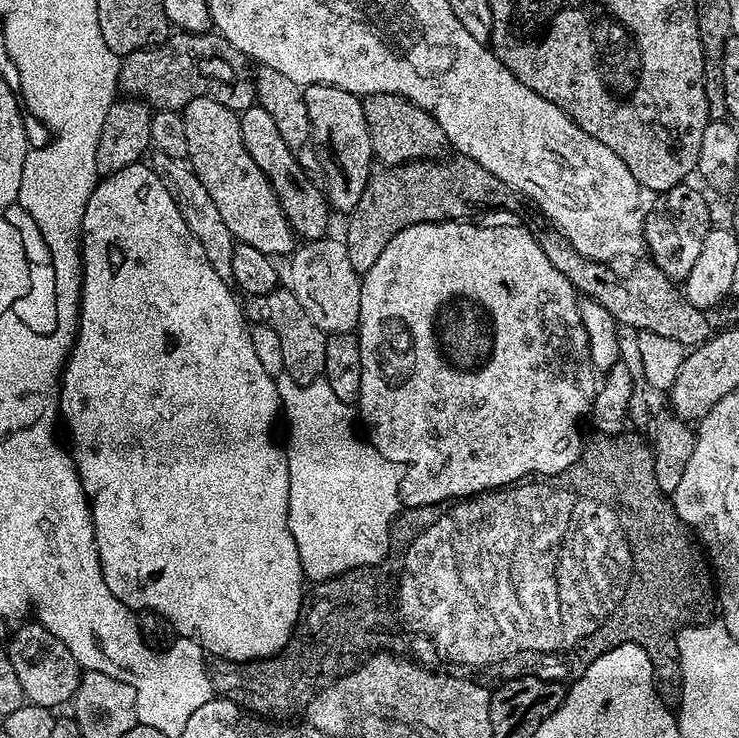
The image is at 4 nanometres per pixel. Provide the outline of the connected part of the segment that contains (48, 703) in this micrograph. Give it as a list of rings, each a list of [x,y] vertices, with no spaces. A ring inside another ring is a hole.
[[[38,622],[24,624],[6,644],[10,666],[14,666],[14,674],[18,674],[18,682],[22,685],[25,701],[43,708],[59,709],[59,704],[67,705],[78,690],[78,682],[82,675],[80,664],[66,650],[50,630],[43,628]]]

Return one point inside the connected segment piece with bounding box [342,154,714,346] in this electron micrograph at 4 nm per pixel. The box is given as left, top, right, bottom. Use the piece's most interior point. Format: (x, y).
(398, 196)

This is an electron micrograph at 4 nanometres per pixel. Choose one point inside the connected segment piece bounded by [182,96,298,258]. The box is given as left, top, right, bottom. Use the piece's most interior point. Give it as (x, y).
(217, 156)

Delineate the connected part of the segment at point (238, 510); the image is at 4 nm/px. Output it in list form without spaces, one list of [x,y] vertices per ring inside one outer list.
[[[137,162],[118,170],[113,176],[105,176],[97,183],[96,189],[90,194],[86,202],[86,210],[82,214],[82,226],[80,227],[80,263],[82,275],[80,278],[80,325],[76,328],[76,341],[72,343],[72,352],[68,361],[64,364],[64,375],[60,378],[60,406],[59,415],[68,423],[68,436],[72,439],[70,443],[70,455],[80,475],[80,481],[84,487],[84,493],[88,496],[88,502],[92,505],[92,525],[94,526],[94,538],[98,558],[102,566],[102,574],[106,586],[110,586],[110,594],[122,601],[127,608],[133,610],[147,610],[156,613],[161,621],[164,620],[176,631],[177,637],[194,640],[209,657],[216,660],[234,660],[243,662],[250,660],[264,660],[268,656],[278,654],[285,646],[288,638],[292,636],[297,622],[300,620],[300,613],[306,599],[306,564],[298,558],[298,546],[288,529],[288,499],[290,498],[290,478],[288,477],[288,458],[278,445],[272,441],[272,423],[276,416],[281,415],[280,395],[276,389],[274,377],[266,374],[262,362],[258,362],[258,354],[254,351],[254,342],[241,301],[236,301],[237,293],[230,287],[229,281],[218,278],[214,274],[214,266],[210,266],[210,258],[206,258],[206,250],[202,250],[202,242],[190,234],[190,226],[182,222],[182,214],[178,214],[178,206],[174,198],[170,198],[170,190],[162,186],[158,174],[147,163]]]

